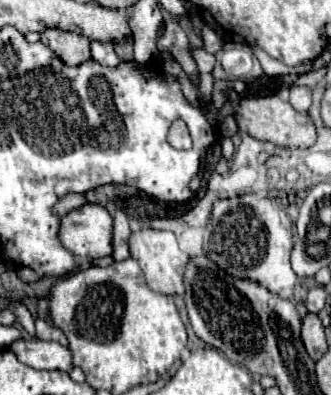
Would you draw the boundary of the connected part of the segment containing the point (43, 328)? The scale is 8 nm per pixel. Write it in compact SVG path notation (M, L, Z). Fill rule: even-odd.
M42 318L36 320L36 336L38 336L40 340L56 340L56 342L60 342L60 344L68 344L68 342L66 342L66 336L64 336L58 328L46 324Z

